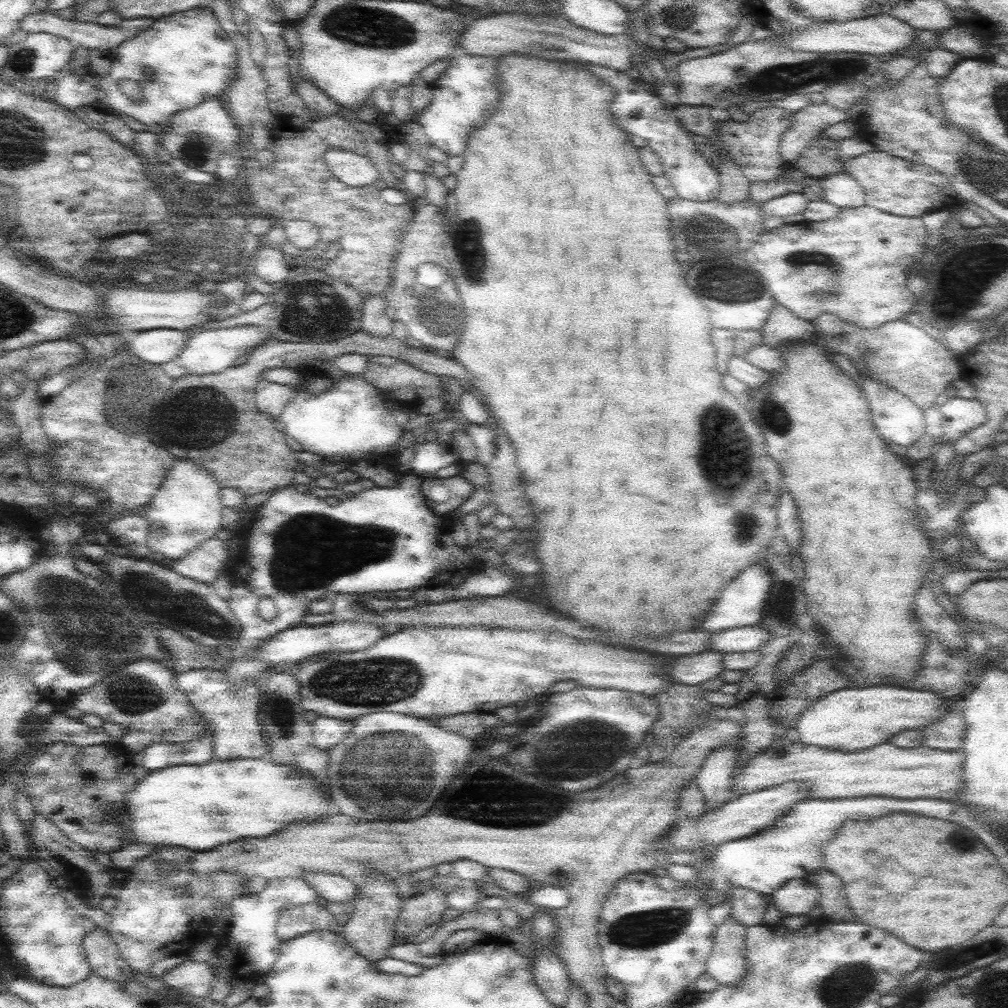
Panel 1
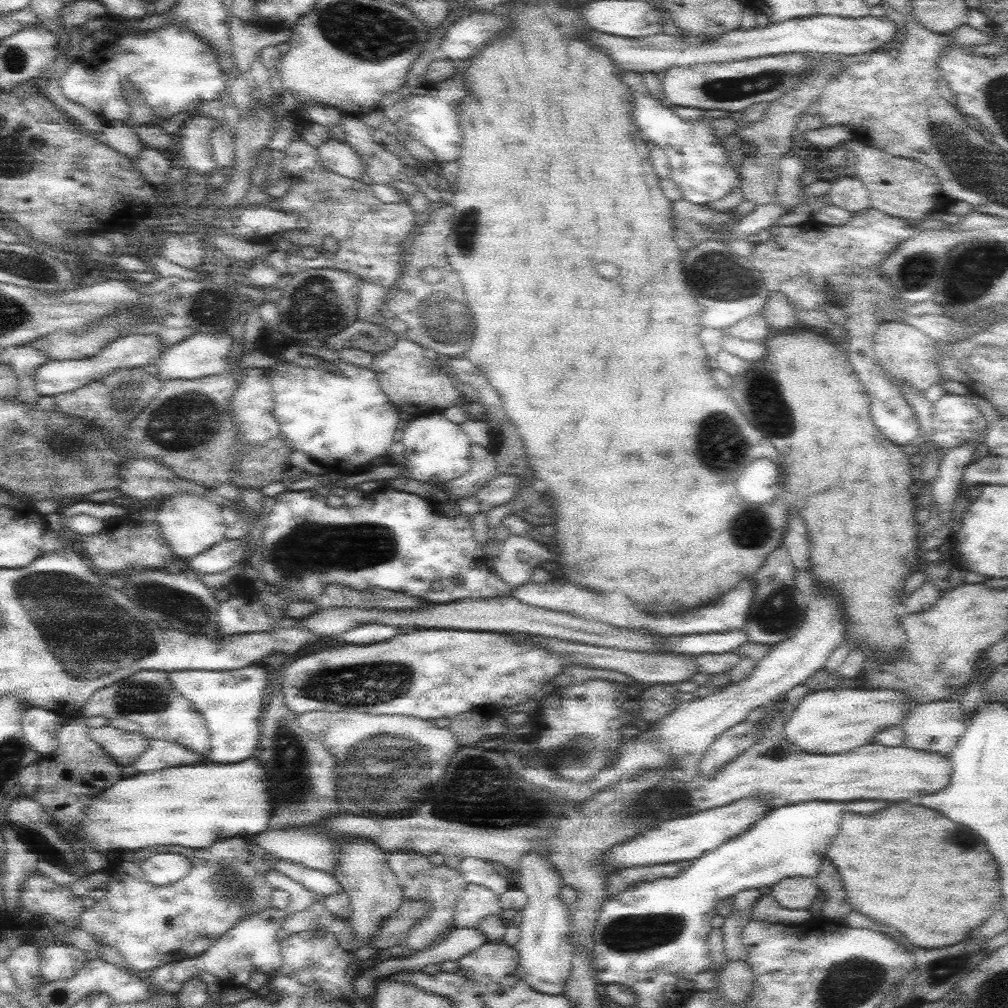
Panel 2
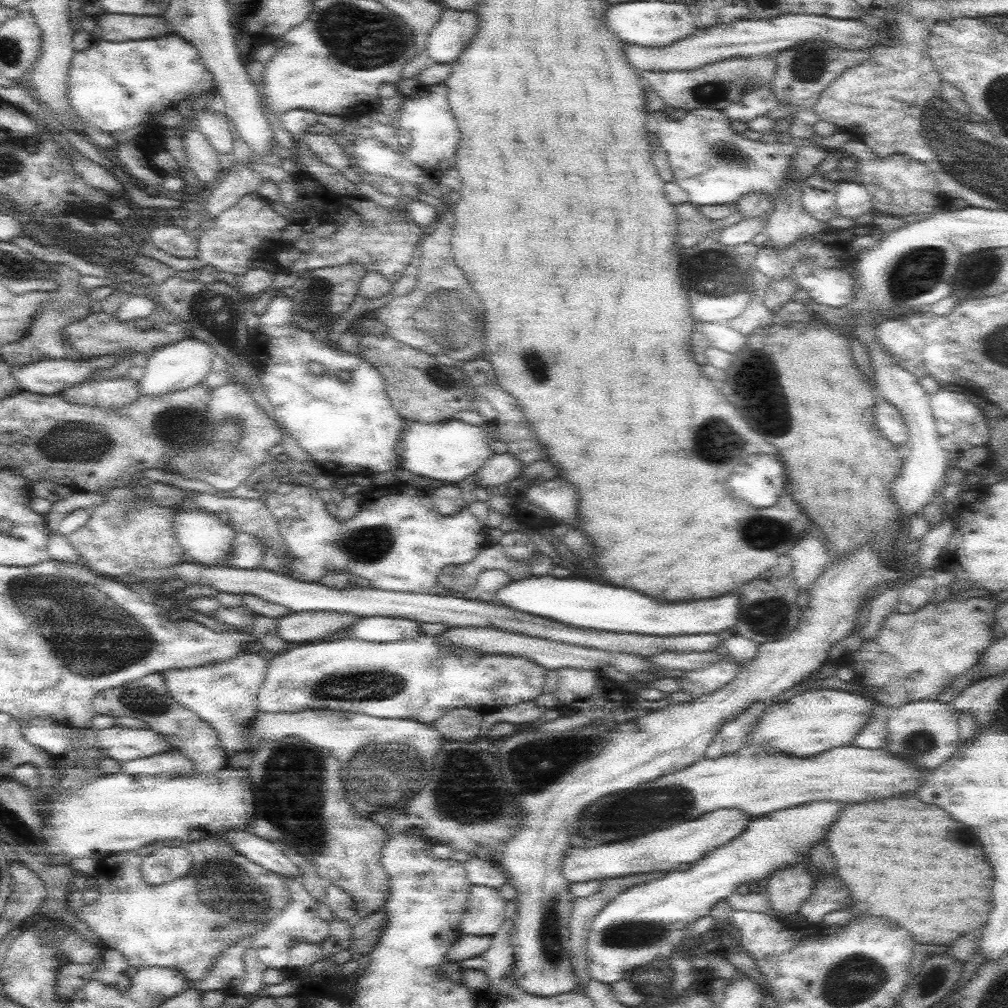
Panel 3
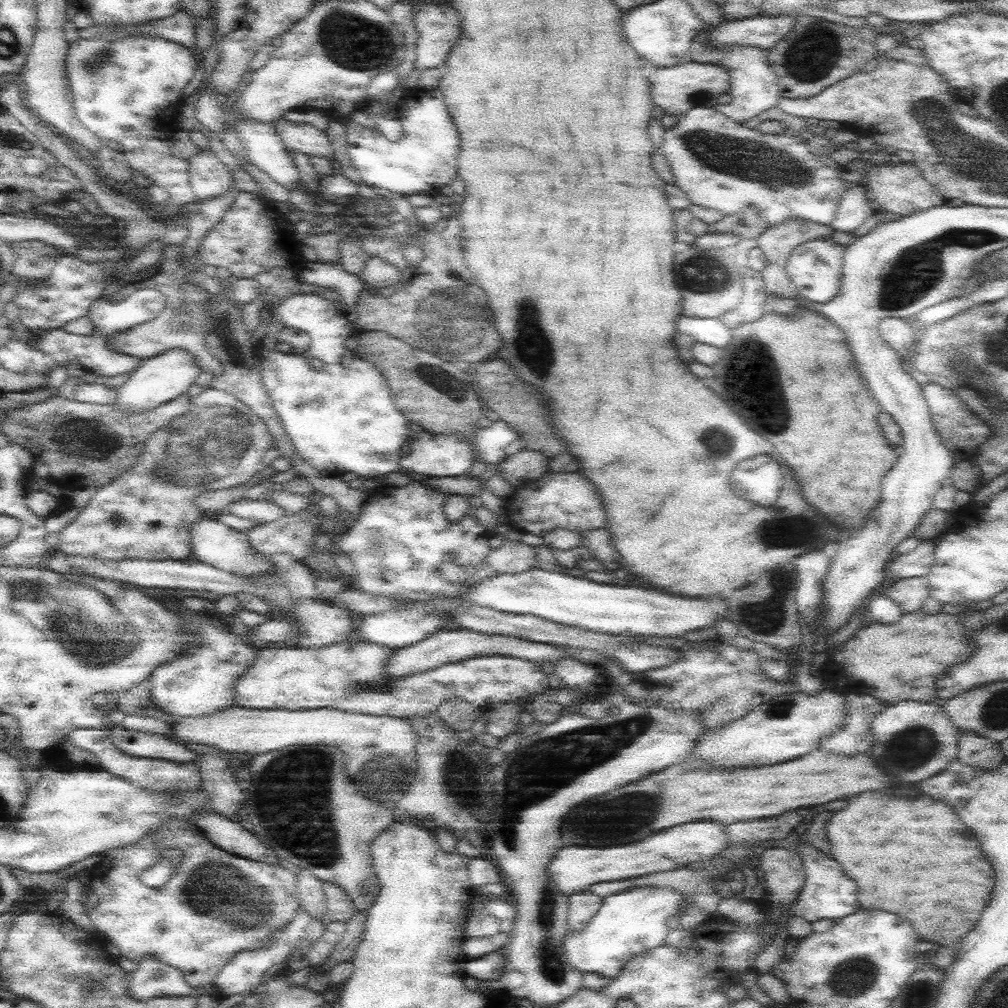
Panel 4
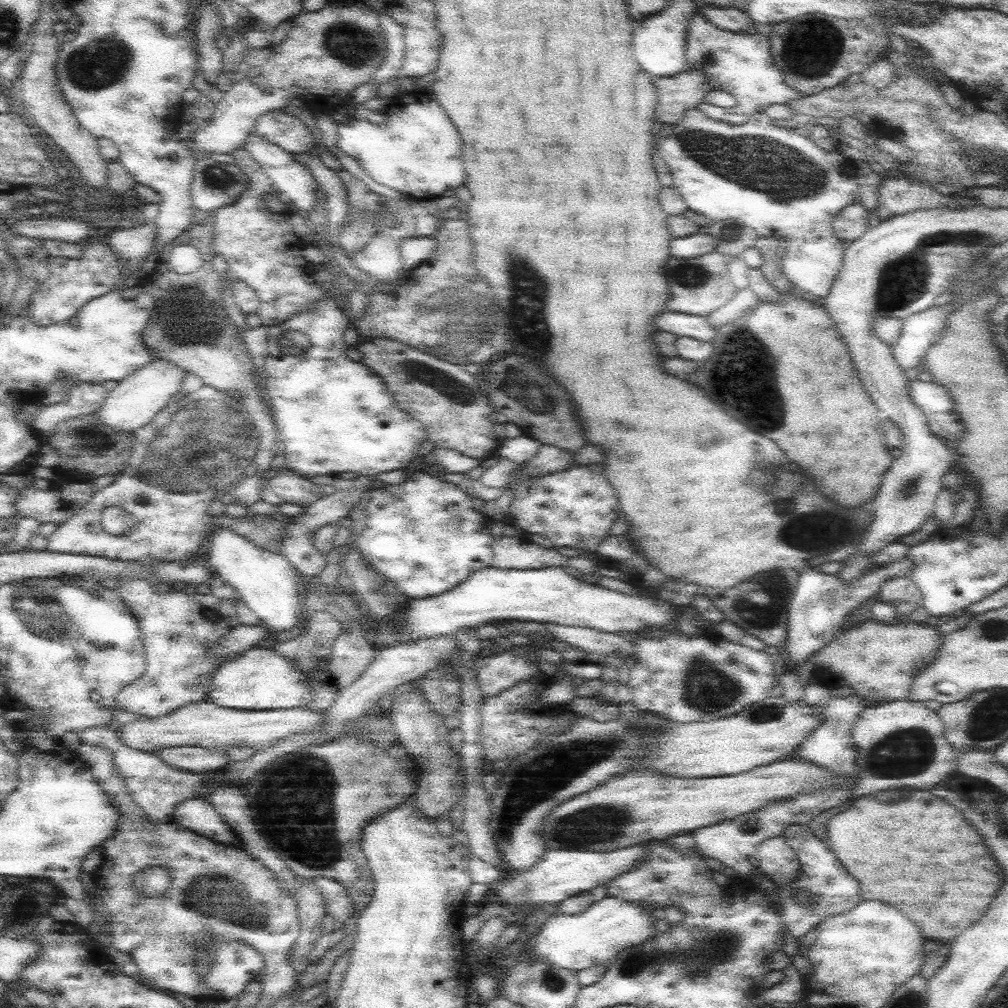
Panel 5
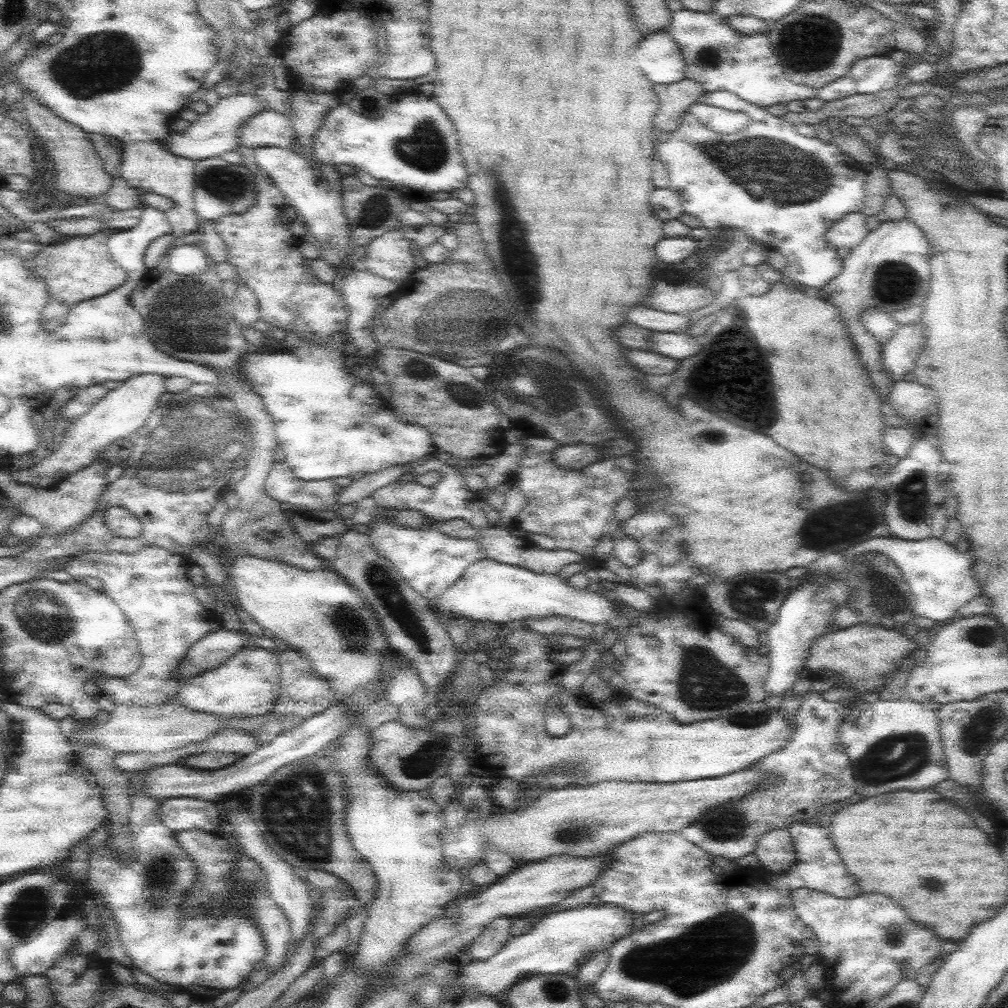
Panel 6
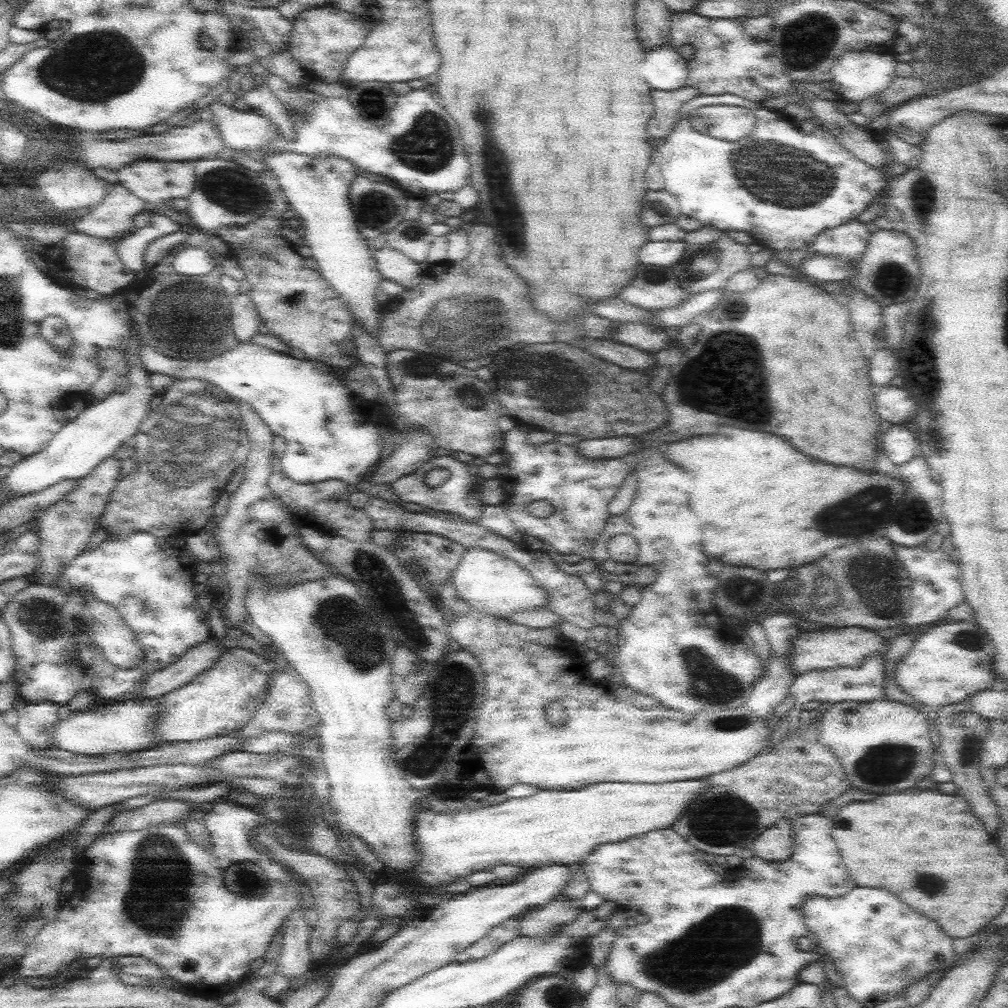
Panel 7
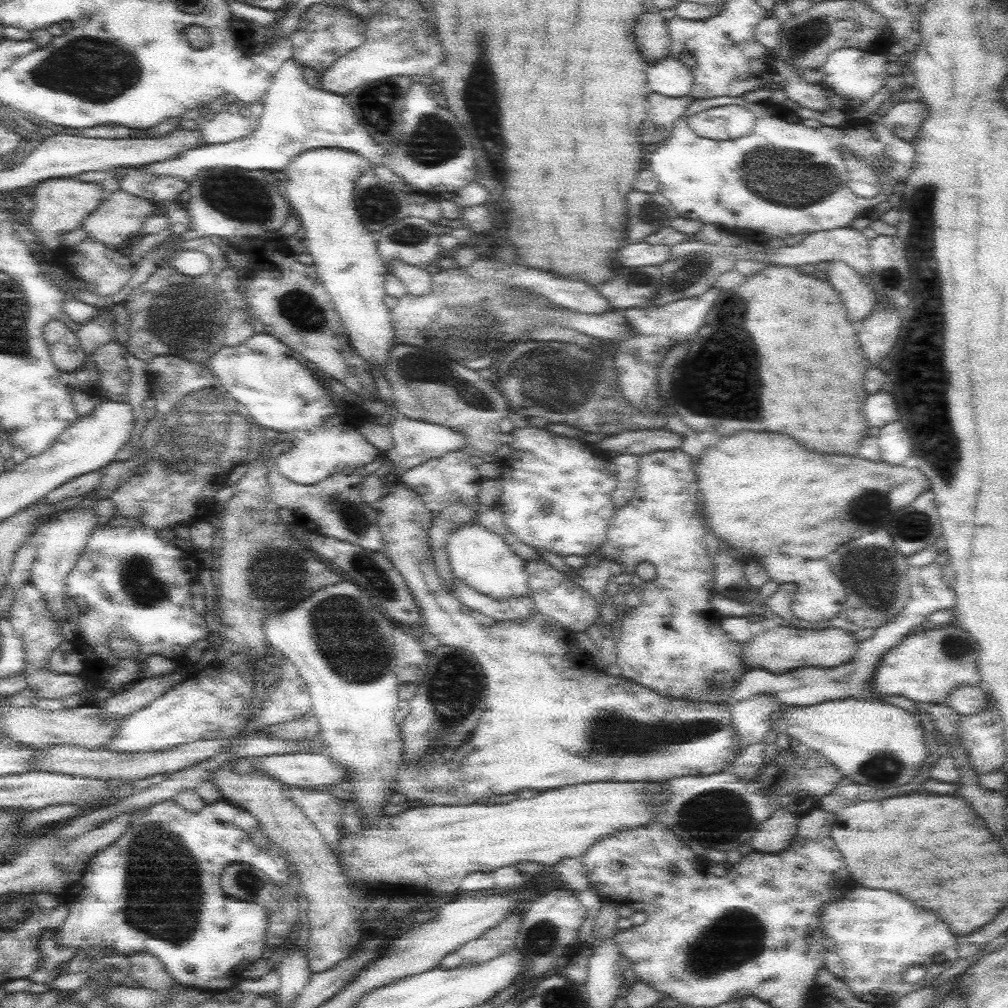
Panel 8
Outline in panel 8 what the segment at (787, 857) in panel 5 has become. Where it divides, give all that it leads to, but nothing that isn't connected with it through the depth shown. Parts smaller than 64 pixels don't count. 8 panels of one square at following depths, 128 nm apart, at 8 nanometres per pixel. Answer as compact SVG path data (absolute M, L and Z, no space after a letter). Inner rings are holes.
M778 809L762 822L752 837L750 847L754 851L778 854L786 850L798 832L801 817L788 809Z

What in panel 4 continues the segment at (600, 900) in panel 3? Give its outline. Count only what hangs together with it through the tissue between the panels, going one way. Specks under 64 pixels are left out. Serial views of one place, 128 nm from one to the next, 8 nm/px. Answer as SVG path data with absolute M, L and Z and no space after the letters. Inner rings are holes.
M586 889L569 896L568 926L570 931L583 930L592 915L602 907L604 898L596 896L590 889Z

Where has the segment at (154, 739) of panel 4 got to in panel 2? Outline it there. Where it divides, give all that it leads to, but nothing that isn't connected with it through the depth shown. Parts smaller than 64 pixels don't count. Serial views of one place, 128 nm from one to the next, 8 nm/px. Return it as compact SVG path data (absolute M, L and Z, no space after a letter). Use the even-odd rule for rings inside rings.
M110 725L89 727L88 733L91 740L102 746L122 766L135 763L151 742L140 730L124 731Z

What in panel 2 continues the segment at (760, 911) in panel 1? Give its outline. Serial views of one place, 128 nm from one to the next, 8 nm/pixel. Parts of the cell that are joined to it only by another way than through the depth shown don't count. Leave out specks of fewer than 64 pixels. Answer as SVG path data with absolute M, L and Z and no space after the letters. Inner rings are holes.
M756 887L742 890L734 896L734 910L726 916L722 926L724 953L730 961L749 961L748 951L742 942L741 934L752 918L752 907L756 901L760 900L760 896L762 892Z

